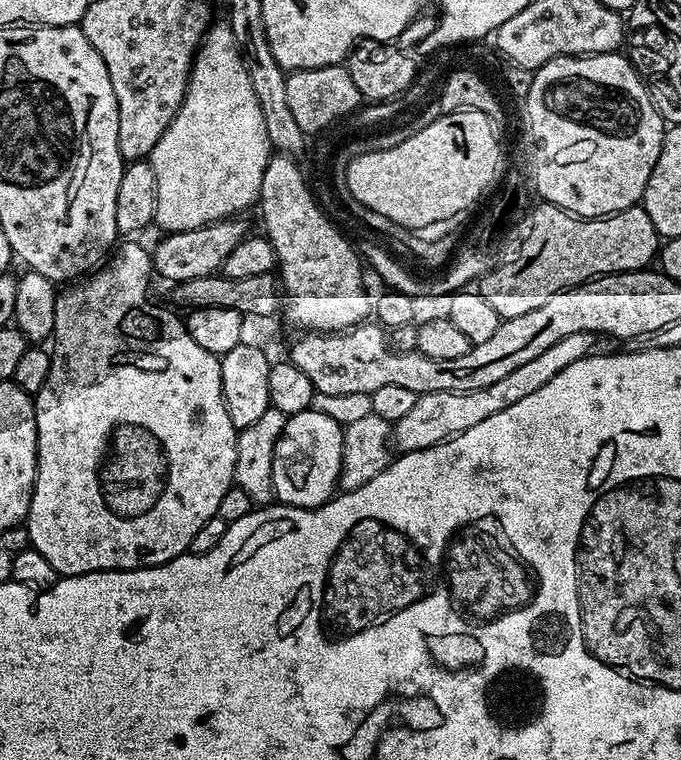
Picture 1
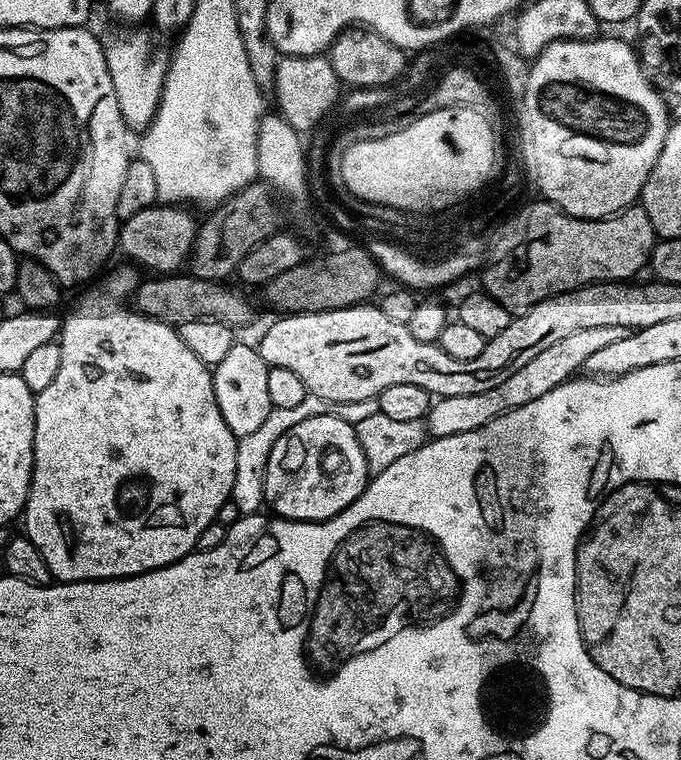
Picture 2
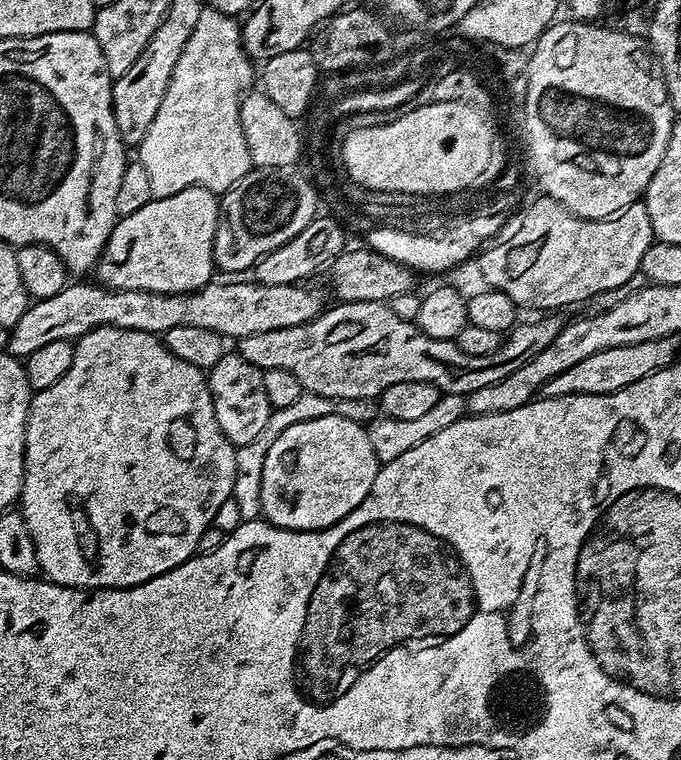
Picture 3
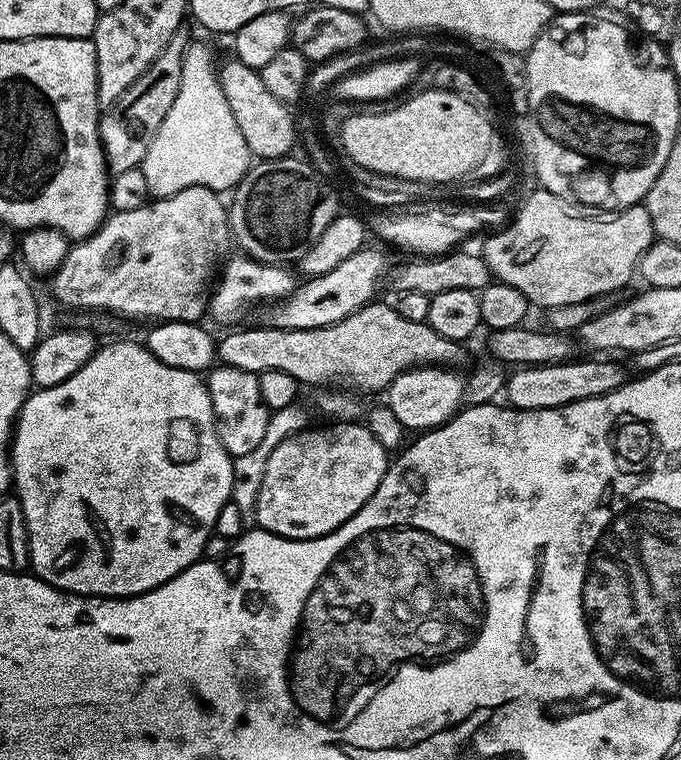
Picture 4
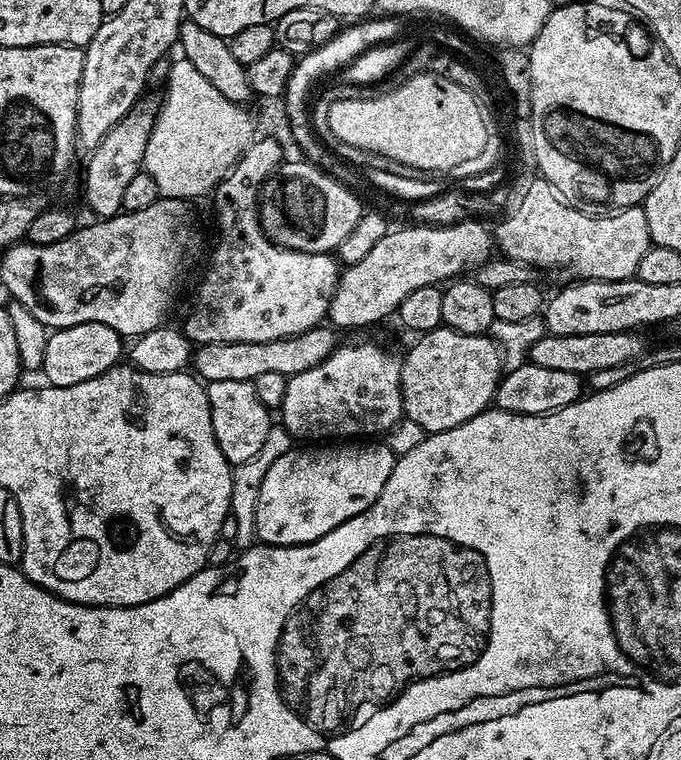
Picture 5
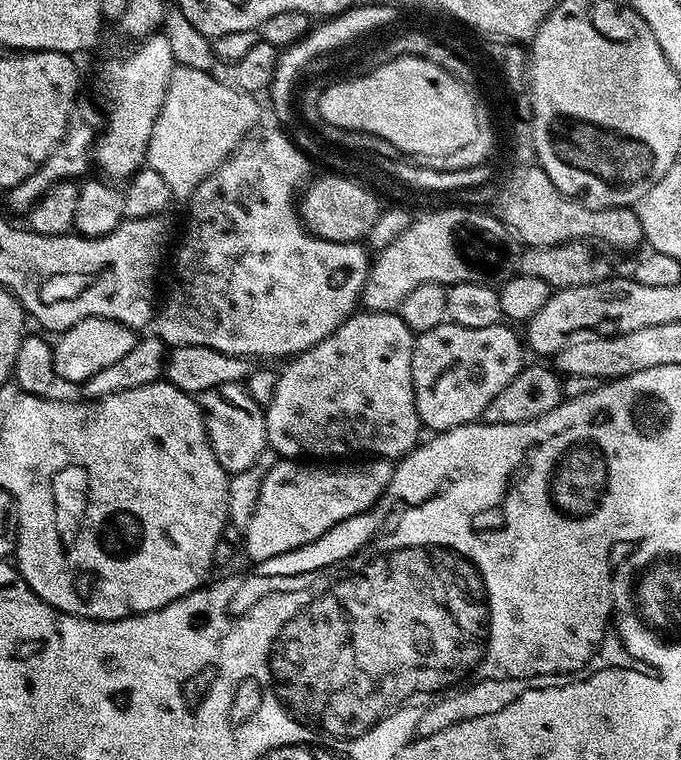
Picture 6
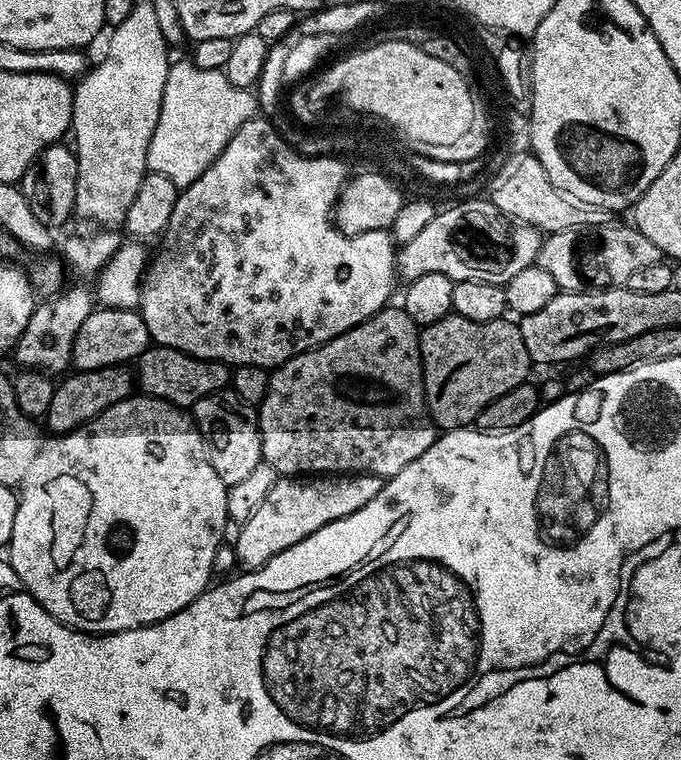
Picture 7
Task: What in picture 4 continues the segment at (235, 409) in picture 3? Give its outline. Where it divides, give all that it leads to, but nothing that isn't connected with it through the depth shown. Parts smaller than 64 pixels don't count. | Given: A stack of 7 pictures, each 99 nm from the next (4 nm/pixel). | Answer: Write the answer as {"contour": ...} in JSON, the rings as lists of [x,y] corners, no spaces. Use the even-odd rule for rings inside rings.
{"contour":[[[220,364],[207,373],[206,383],[216,415],[216,433],[228,455],[235,458],[254,450],[254,446],[258,446],[259,440],[266,435],[270,415],[266,402],[262,402],[257,373]]]}

